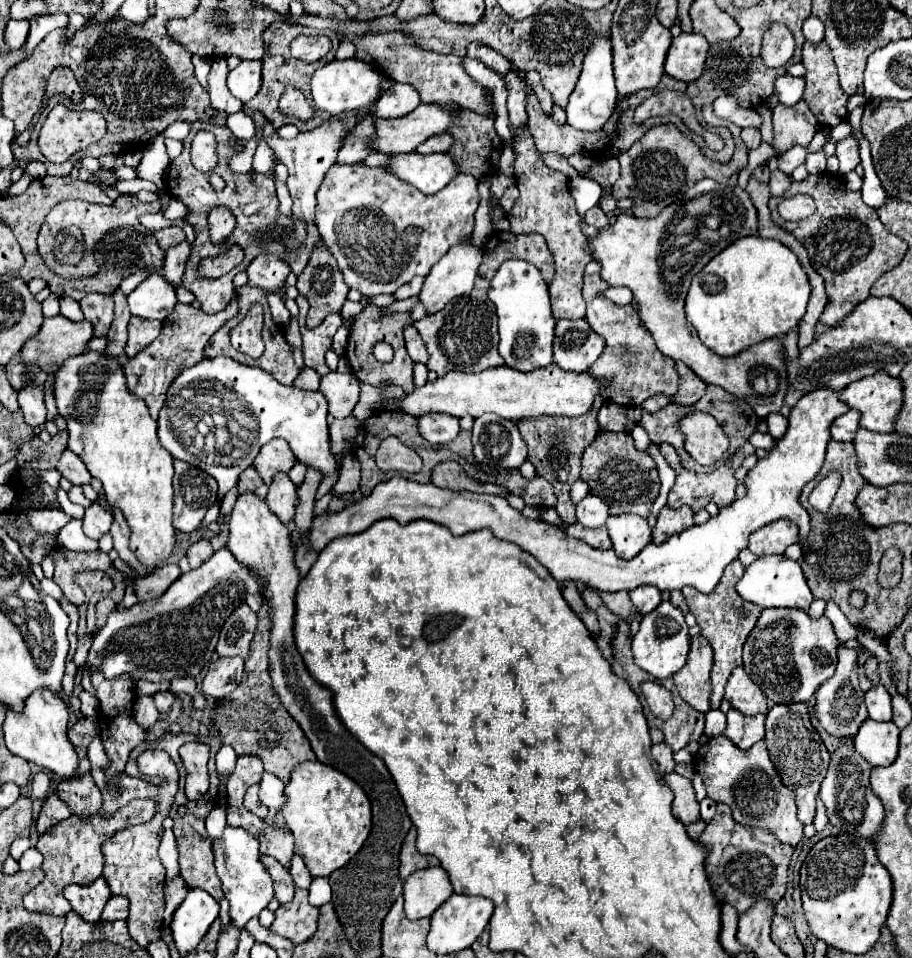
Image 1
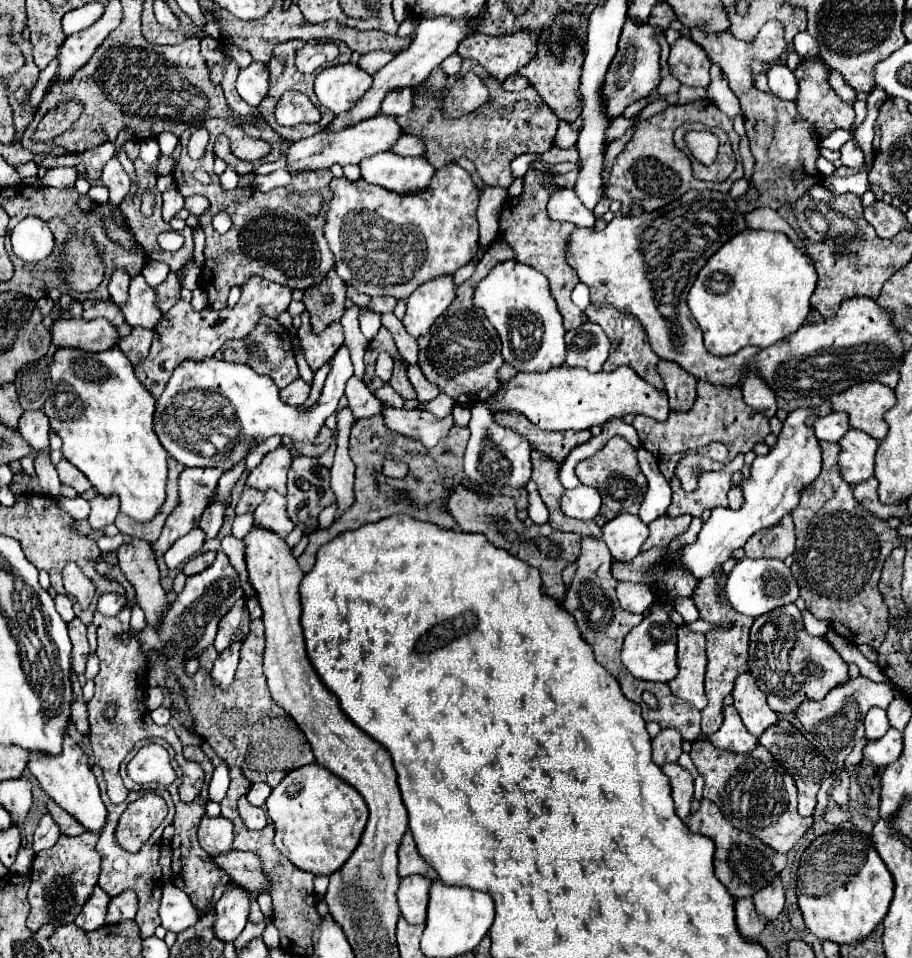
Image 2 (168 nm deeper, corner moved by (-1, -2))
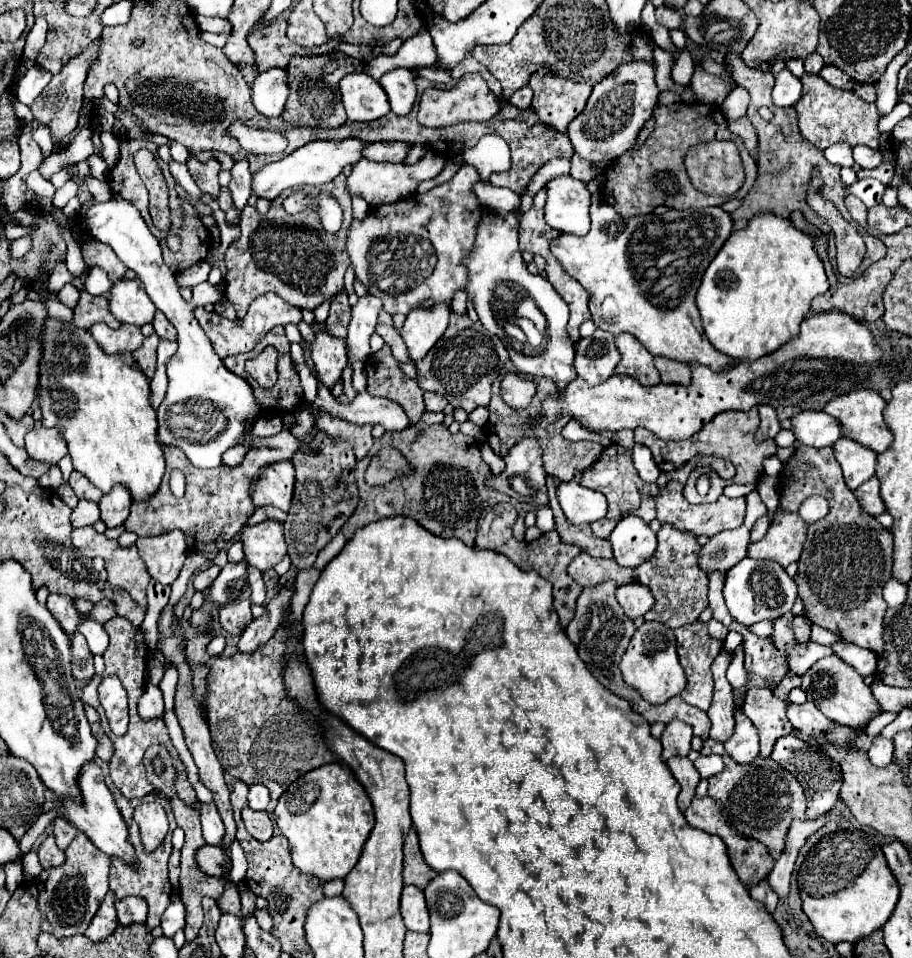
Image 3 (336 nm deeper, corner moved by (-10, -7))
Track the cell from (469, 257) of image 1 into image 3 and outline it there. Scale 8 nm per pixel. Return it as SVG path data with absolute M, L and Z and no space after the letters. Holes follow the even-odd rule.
M442 303L434 305L430 311L416 309L408 313L404 327L400 329L400 337L406 343L406 349L410 353L410 361L420 361L432 345L444 335L450 319L450 309Z

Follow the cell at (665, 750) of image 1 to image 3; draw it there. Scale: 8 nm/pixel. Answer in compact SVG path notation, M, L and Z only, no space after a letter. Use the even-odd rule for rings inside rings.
M672 721L670 725L666 725L666 729L660 737L660 741L664 745L662 759L666 761L674 755L686 757L690 751L690 739L692 739L692 729L684 721Z

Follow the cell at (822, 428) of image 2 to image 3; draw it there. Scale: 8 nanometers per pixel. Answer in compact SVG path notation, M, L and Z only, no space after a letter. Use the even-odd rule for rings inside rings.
M804 411L792 417L792 433L808 447L832 447L842 437L842 425L824 411Z

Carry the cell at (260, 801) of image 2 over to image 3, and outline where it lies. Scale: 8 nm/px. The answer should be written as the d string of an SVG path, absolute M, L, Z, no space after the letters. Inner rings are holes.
M258 783L248 785L248 789L250 789L250 791L248 791L248 807L256 809L256 811L266 809L266 807L268 807L268 801L270 801L268 789L266 789L264 785L258 785Z

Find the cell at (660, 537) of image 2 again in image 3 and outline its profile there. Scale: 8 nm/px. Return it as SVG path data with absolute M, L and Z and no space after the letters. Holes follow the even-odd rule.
M662 525L658 531L658 549L638 569L634 569L634 579L646 587L650 587L656 603L646 613L646 621L660 621L666 627L682 627L690 625L700 617L700 613L708 607L708 589L706 589L706 573L698 567L698 551L700 545L692 533L682 533L672 525Z

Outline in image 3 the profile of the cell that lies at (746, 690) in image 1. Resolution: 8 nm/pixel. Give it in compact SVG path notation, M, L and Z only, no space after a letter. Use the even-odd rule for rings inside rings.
M750 689L742 711L758 729L760 757L770 757L776 739L792 733L792 723L786 715L786 703L768 689Z

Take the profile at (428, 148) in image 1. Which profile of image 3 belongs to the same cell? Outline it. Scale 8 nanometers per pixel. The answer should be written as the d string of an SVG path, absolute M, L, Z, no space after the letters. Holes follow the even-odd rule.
M390 141L390 143L368 143L362 151L364 159L378 163L402 163L408 153L408 143Z

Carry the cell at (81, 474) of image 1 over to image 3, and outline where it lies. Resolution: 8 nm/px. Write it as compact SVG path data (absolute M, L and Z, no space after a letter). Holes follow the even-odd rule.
M72 471L68 483L74 489L74 493L78 495L78 499L86 499L86 501L98 503L100 497L102 497L102 491L94 489L94 485L90 485L90 481L86 477L82 477L82 473L78 473L78 471Z

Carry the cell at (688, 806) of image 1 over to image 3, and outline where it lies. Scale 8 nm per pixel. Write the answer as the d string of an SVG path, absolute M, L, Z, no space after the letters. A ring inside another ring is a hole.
M670 757L670 761L666 761L668 769L672 771L674 779L680 783L682 791L678 795L678 807L680 811L686 811L692 797L694 797L694 791L696 791L696 785L700 781L700 775L694 767L694 763L686 757Z

